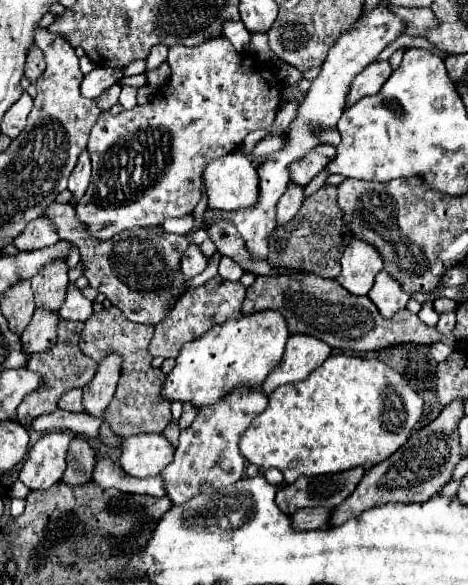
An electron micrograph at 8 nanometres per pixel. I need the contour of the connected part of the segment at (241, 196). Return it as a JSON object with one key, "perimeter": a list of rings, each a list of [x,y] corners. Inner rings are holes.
{"perimeter":[[[240,152],[212,160],[204,168],[208,206],[234,212],[258,202],[258,174],[254,164]]]}

